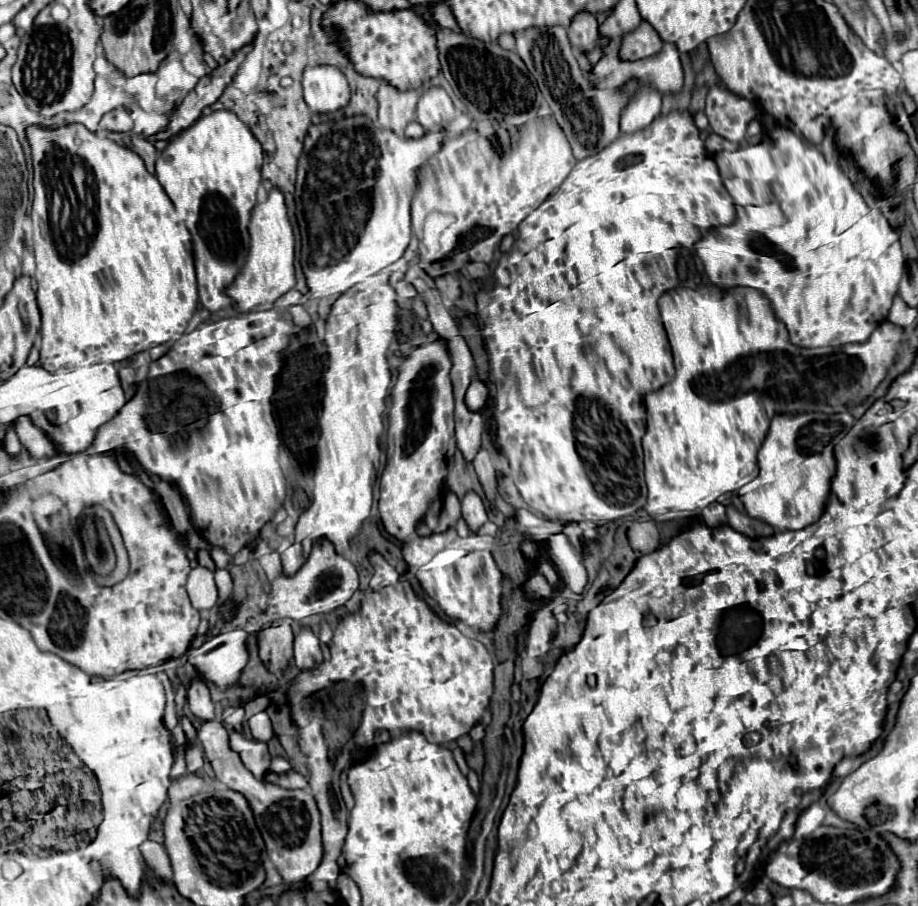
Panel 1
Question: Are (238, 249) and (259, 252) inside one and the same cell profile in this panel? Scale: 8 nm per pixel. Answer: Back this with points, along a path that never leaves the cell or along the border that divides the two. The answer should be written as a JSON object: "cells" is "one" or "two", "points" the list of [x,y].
{"cells":"two","points":[[234,306],[233,299],[226,295],[226,289],[234,283],[236,277],[246,264],[250,250],[248,227],[251,221],[251,212],[259,200]]}

